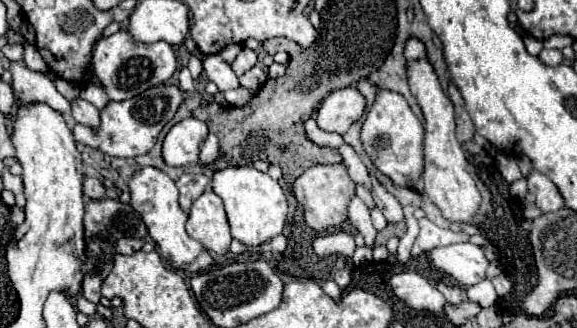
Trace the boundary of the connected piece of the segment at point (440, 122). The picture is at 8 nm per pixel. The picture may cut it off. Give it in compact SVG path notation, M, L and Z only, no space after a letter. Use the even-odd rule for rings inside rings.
M410 38L406 42L406 58L408 58L408 80L410 80L410 90L416 96L422 112L424 112L424 128L426 128L426 138L424 138L424 194L438 206L442 216L448 222L456 224L470 224L480 202L480 190L476 188L474 178L468 172L468 160L464 154L462 144L456 140L454 134L454 106L452 100L444 94L438 76L434 74L432 64L426 58L424 44L416 38Z

